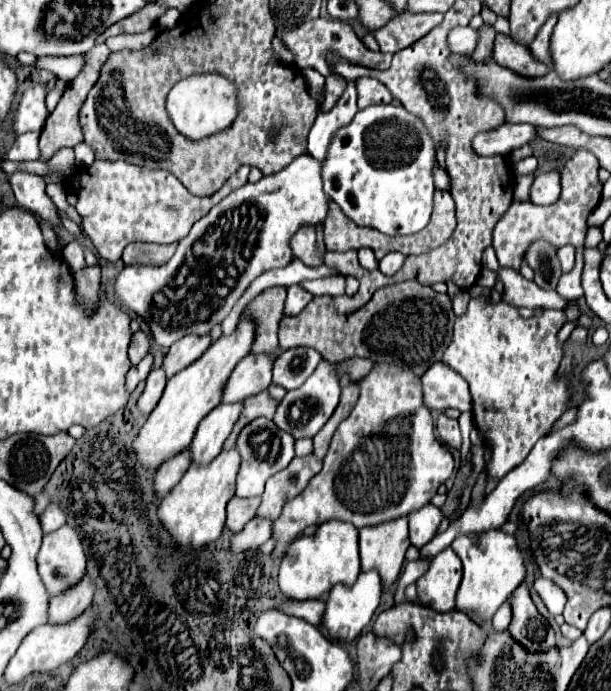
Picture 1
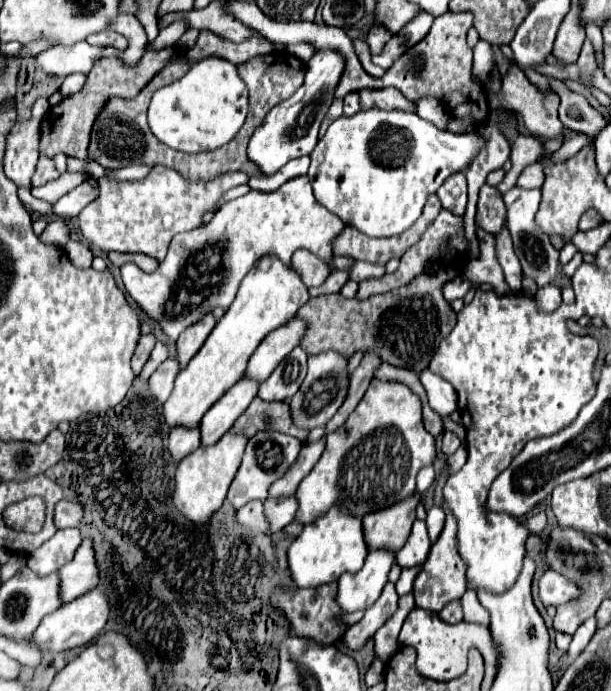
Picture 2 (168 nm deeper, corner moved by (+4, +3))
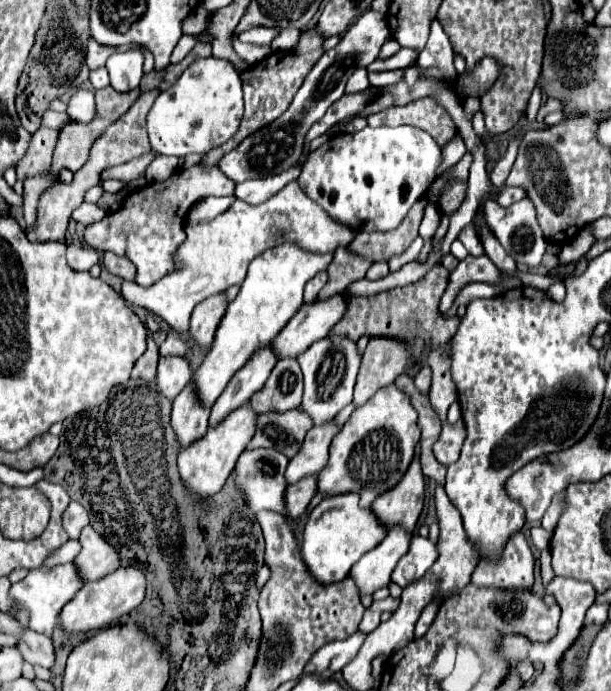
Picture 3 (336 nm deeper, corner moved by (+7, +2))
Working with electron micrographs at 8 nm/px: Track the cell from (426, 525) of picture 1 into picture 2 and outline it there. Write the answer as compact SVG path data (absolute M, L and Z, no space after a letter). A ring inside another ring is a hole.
M416 521L412 527L412 533L406 541L406 545L396 551L396 563L400 569L410 569L410 567L418 567L426 561L428 551L430 551L430 539L428 539L428 531L426 531L426 523L424 521Z

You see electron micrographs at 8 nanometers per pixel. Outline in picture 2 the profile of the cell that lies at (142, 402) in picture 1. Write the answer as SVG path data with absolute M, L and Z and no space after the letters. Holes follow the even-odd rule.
M168 359L150 377L150 381L148 381L150 393L158 403L164 403L170 397L170 393L174 389L174 379L178 373L180 373L180 363L176 359Z

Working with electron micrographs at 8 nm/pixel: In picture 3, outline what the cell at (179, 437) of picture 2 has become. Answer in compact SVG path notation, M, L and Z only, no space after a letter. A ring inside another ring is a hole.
M187 384L185 390L173 400L173 412L171 412L171 428L177 436L179 448L187 448L195 440L203 438L209 424L209 408L199 406L193 384Z

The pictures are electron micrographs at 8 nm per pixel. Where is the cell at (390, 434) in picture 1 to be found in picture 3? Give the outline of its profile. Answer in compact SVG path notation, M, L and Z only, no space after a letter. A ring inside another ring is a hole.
M383 386L367 404L357 408L345 426L331 442L329 462L317 476L317 492L323 496L337 496L357 492L361 506L369 508L377 496L391 490L409 470L419 444L417 410L411 406L409 396L397 386Z

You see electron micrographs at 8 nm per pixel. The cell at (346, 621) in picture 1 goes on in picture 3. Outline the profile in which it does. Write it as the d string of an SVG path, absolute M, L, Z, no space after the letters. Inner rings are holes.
M401 528L387 532L383 542L367 552L349 572L349 578L355 582L361 596L373 594L375 590L391 582L391 572L397 560L407 552L411 534L405 534Z

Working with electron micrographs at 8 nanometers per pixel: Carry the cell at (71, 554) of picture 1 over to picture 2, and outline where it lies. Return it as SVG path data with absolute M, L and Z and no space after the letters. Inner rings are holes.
M78 529L56 531L52 539L48 539L40 549L36 549L28 557L28 567L40 577L50 575L58 571L62 565L66 565L68 561L72 561L80 541L82 541L82 535Z

